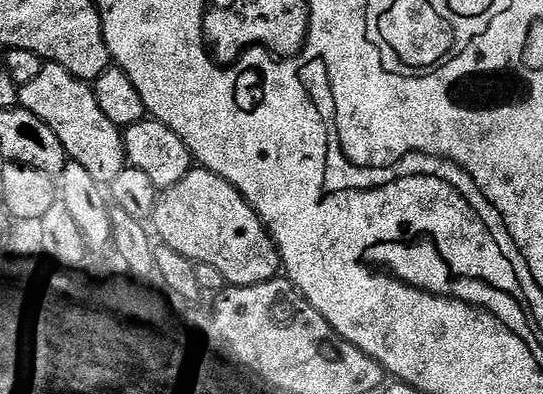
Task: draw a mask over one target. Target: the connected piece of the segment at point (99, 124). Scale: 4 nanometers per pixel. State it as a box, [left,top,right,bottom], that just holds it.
[20,62,127,184]

